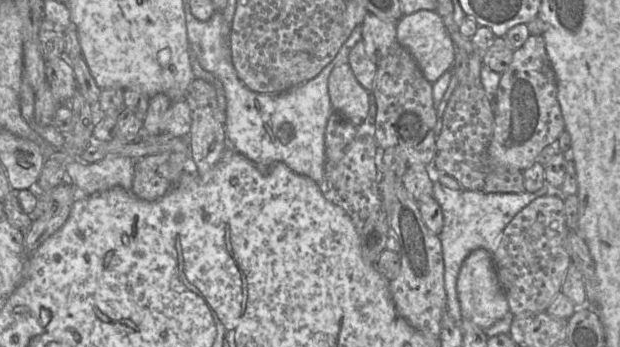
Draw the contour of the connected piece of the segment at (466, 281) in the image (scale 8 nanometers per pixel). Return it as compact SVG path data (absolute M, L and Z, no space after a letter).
M483 248L472 251L462 263L456 289L461 321L471 322L487 330L509 312L507 297L498 280L492 254Z

